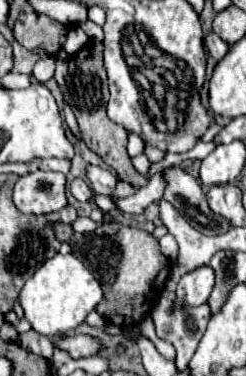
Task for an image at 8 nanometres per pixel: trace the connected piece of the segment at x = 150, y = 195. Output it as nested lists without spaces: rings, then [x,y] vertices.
[[[152,175],[148,185],[138,189],[132,197],[116,199],[116,207],[124,213],[130,213],[130,215],[142,213],[150,203],[162,199],[162,191],[164,191],[164,181],[160,179],[160,175]]]

